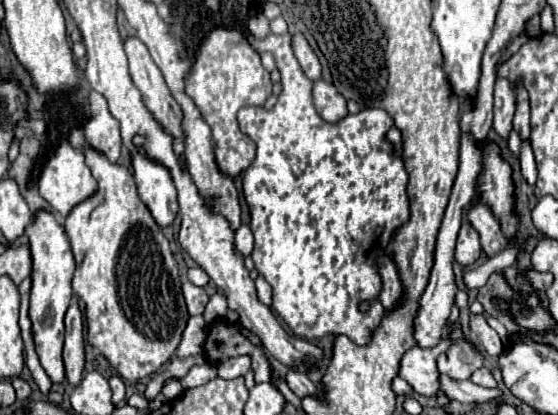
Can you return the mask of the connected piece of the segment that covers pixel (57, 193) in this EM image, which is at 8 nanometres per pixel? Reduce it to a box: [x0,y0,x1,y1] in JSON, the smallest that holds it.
[37,142,97,224]

